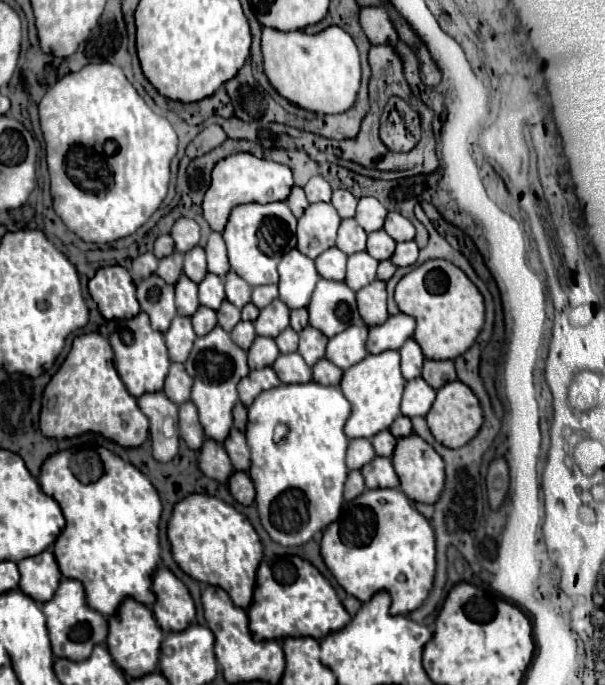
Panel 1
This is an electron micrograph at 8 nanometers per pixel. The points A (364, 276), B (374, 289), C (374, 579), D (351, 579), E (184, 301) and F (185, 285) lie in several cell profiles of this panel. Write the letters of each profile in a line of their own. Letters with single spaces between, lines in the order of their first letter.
A
B
C D
E F

